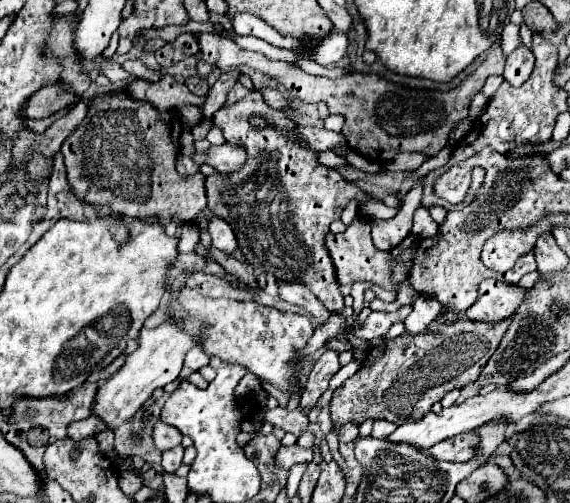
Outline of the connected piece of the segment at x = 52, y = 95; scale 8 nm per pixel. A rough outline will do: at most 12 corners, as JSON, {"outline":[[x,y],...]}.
{"outline":[[43,86],[25,102],[25,118],[47,118],[65,108],[73,94]]}

